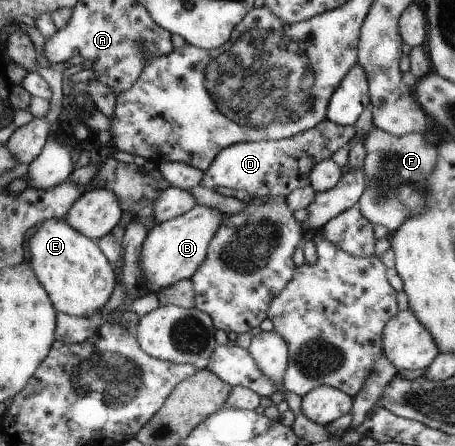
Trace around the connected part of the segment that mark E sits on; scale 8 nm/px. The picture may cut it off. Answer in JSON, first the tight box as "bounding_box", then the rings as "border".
{"bounding_box":[26,216,116,318],"border":[[[67,216],[64,218],[47,218],[36,227],[37,231],[26,243],[29,244],[27,254],[31,257],[30,263],[33,271],[39,276],[40,282],[45,286],[45,291],[51,296],[53,306],[57,308],[58,313],[91,318],[97,310],[104,308],[116,286],[114,265],[111,260],[104,254],[98,240],[88,238],[83,232],[73,227]]]}

